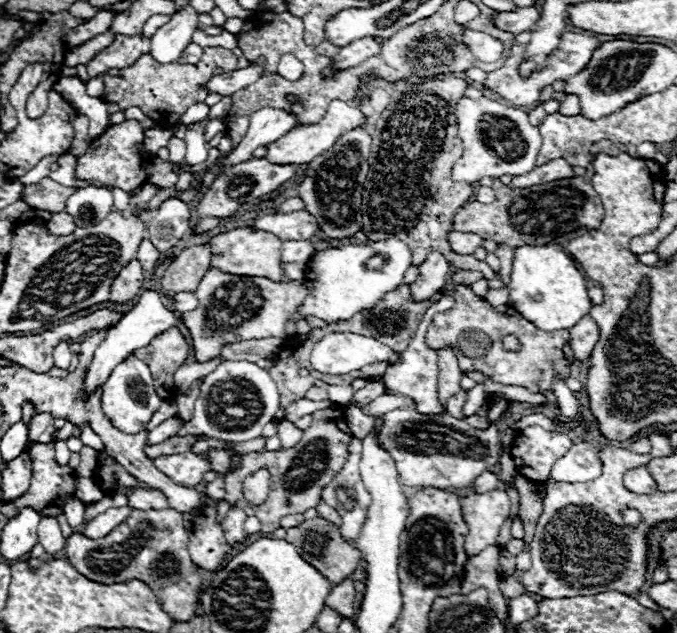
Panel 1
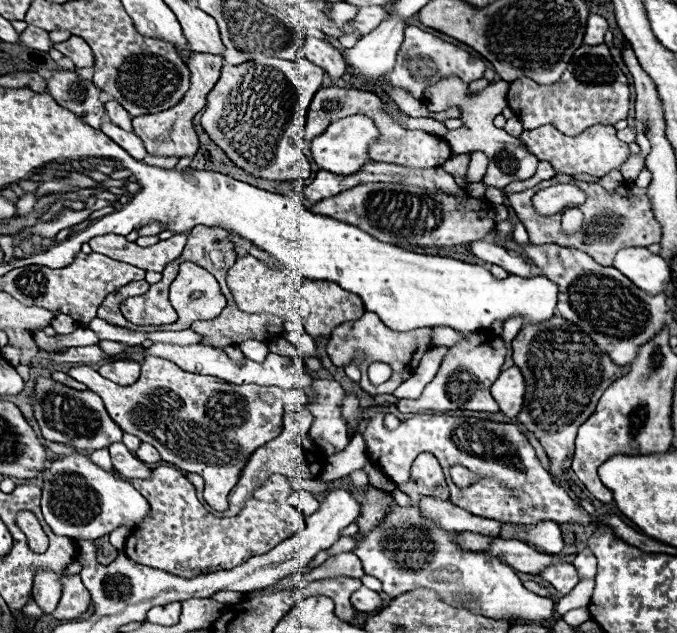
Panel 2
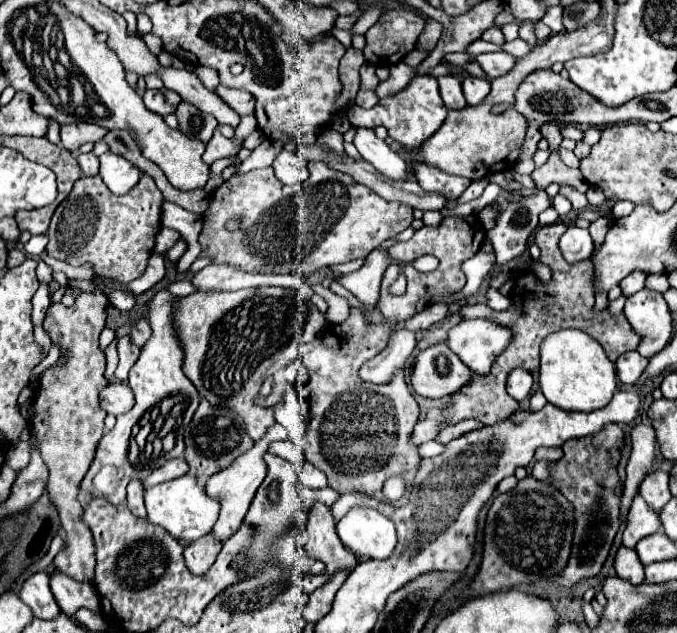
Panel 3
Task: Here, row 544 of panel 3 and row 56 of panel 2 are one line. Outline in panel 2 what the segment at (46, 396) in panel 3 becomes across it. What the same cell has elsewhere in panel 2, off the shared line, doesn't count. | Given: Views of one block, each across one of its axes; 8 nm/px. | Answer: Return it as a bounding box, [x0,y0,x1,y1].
[54,36,94,68]

